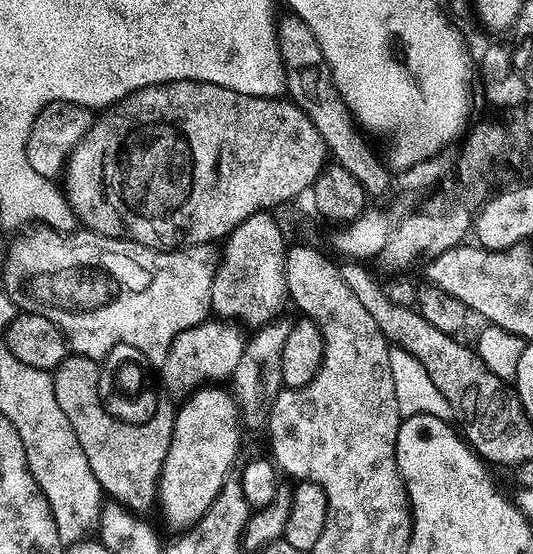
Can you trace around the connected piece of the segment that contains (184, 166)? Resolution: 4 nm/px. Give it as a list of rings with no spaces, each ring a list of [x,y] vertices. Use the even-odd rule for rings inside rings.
[[[175,81],[170,85],[155,85],[139,89],[136,93],[123,97],[115,105],[105,108],[93,120],[91,128],[68,157],[66,176],[63,178],[62,185],[66,190],[70,207],[75,211],[79,222],[91,232],[101,233],[107,237],[123,237],[129,241],[142,243],[148,249],[167,251],[183,249],[189,245],[219,242],[250,215],[275,210],[275,205],[284,205],[287,201],[294,200],[299,193],[307,194],[325,172],[324,160],[329,160],[329,157],[328,145],[322,139],[318,127],[291,99],[242,95],[238,91],[230,91],[224,87],[200,81]]]

